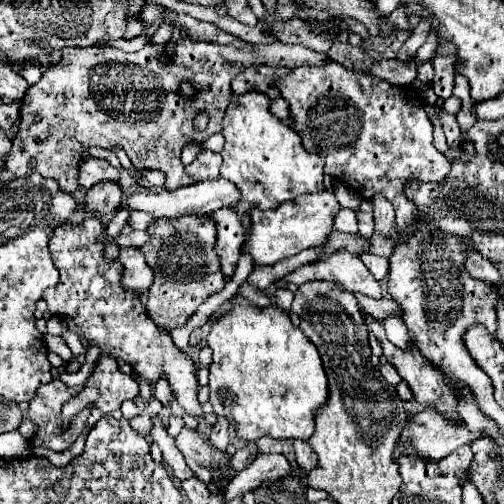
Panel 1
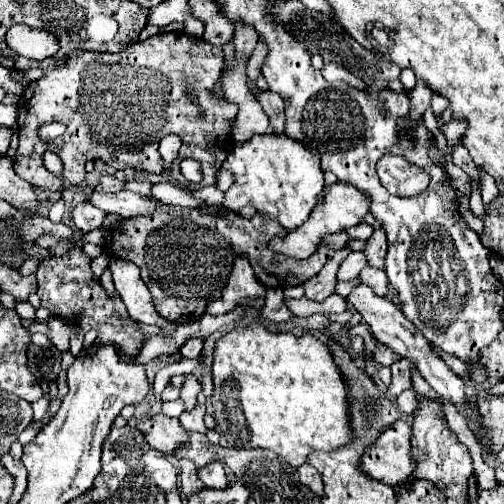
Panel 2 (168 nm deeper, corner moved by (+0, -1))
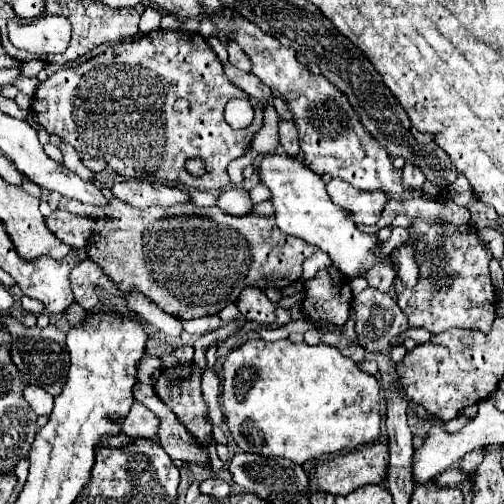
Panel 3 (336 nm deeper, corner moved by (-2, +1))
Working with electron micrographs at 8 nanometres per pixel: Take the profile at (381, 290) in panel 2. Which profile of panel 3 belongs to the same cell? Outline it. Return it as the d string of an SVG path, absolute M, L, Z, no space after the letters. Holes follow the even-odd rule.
M366 287L354 297L352 307L356 309L358 345L368 353L386 351L390 339L408 329L408 319L392 295L380 293L378 289Z

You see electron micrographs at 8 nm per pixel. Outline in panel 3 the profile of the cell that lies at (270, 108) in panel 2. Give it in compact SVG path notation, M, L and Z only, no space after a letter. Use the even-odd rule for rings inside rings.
M278 119L278 135L280 135L282 149L288 155L300 153L300 139L298 139L298 131L292 119Z

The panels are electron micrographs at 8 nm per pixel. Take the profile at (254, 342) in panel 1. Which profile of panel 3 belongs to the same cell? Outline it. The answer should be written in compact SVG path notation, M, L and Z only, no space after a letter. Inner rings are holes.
M252 339L232 349L226 355L220 371L220 405L224 411L224 423L230 429L232 441L248 453L286 457L298 465L308 459L316 459L324 453L336 453L342 449L356 449L374 441L380 433L380 387L372 375L366 375L352 359L344 357L336 347L318 343L292 343Z

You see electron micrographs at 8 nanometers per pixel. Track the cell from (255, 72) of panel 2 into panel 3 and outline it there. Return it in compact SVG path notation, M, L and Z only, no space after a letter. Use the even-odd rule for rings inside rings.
M264 103L264 121L262 121L260 131L252 139L252 147L260 155L274 153L274 149L278 147L278 129L276 129L276 125L278 125L278 111L276 111L276 107Z

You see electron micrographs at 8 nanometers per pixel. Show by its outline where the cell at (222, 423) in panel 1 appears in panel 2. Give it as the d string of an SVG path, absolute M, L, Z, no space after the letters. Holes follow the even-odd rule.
M214 461L214 463L206 465L204 469L200 469L198 471L198 477L210 489L226 489L228 487L228 479L226 479L226 473L224 473L224 465L218 463L218 461Z

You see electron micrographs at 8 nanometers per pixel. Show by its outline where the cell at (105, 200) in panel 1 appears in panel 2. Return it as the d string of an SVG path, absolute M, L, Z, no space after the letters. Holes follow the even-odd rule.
M80 203L72 211L74 225L76 225L76 229L80 233L90 233L94 229L100 229L104 217L106 217L106 213L104 211L98 211L96 207L90 207L90 203Z

